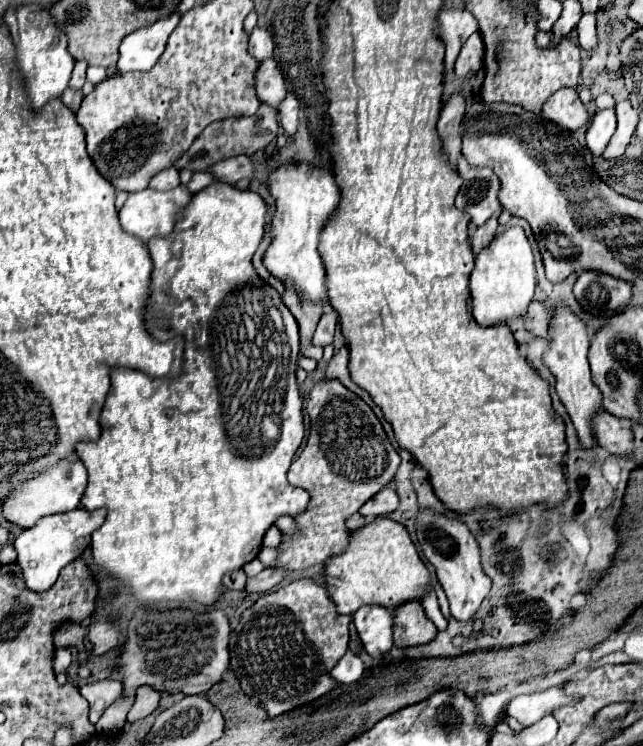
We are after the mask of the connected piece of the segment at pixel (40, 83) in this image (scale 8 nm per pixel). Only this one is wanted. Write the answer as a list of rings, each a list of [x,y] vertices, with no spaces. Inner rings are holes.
[[[13,5],[5,13],[3,21],[11,29],[11,37],[15,41],[17,51],[17,63],[25,79],[25,89],[31,97],[31,105],[33,109],[41,109],[49,99],[61,97],[69,85],[75,59],[67,49],[67,35],[51,19],[49,9],[41,9],[39,5]]]

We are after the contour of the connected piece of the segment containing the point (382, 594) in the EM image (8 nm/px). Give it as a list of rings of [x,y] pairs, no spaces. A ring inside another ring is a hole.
[[[377,517],[371,523],[363,525],[361,529],[351,531],[349,535],[349,545],[343,553],[337,553],[335,557],[329,557],[329,561],[325,563],[325,587],[327,587],[327,595],[331,597],[331,601],[337,607],[337,613],[341,615],[353,615],[359,607],[363,605],[383,605],[387,609],[395,609],[397,605],[405,603],[407,599],[421,599],[423,591],[431,589],[429,583],[429,571],[423,565],[407,529],[403,525],[399,525],[397,521],[385,519],[385,517]]]

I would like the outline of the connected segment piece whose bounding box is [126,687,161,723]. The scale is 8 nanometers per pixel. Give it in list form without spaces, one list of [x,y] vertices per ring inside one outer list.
[[[139,687],[137,689],[137,697],[133,707],[129,710],[129,715],[127,715],[126,721],[128,723],[133,723],[137,719],[143,719],[147,717],[149,713],[153,713],[157,709],[157,703],[159,703],[159,693],[151,687]]]

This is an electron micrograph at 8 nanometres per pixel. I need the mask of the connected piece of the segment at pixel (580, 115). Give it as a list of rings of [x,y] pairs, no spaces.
[[[563,87],[555,91],[543,105],[543,117],[549,121],[555,121],[557,125],[563,125],[569,131],[575,131],[583,125],[589,125],[589,111],[581,103],[579,95],[571,87]]]

